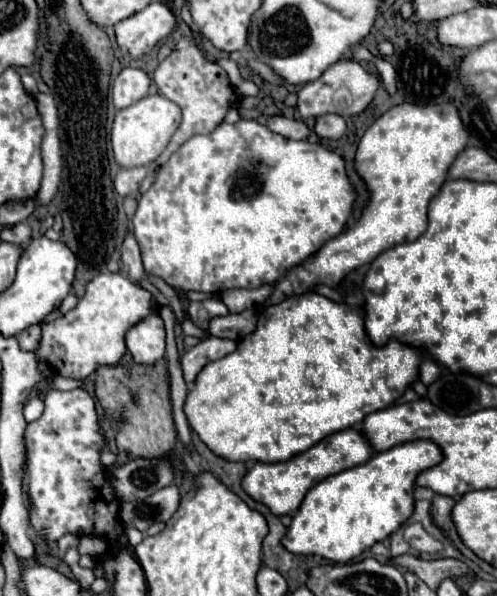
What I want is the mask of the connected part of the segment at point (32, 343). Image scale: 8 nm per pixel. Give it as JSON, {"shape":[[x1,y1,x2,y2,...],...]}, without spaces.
{"shape":[[31,325,27,327,25,331,21,331,17,335,17,341,19,341,19,347,21,351,35,351,37,345,39,345,39,325]]}

